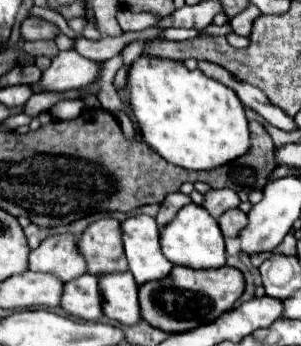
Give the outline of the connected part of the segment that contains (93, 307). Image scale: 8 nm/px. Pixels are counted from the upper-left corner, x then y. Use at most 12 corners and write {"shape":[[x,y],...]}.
{"shape":[[98,278],[66,282],[62,308],[82,320],[104,316]]}

